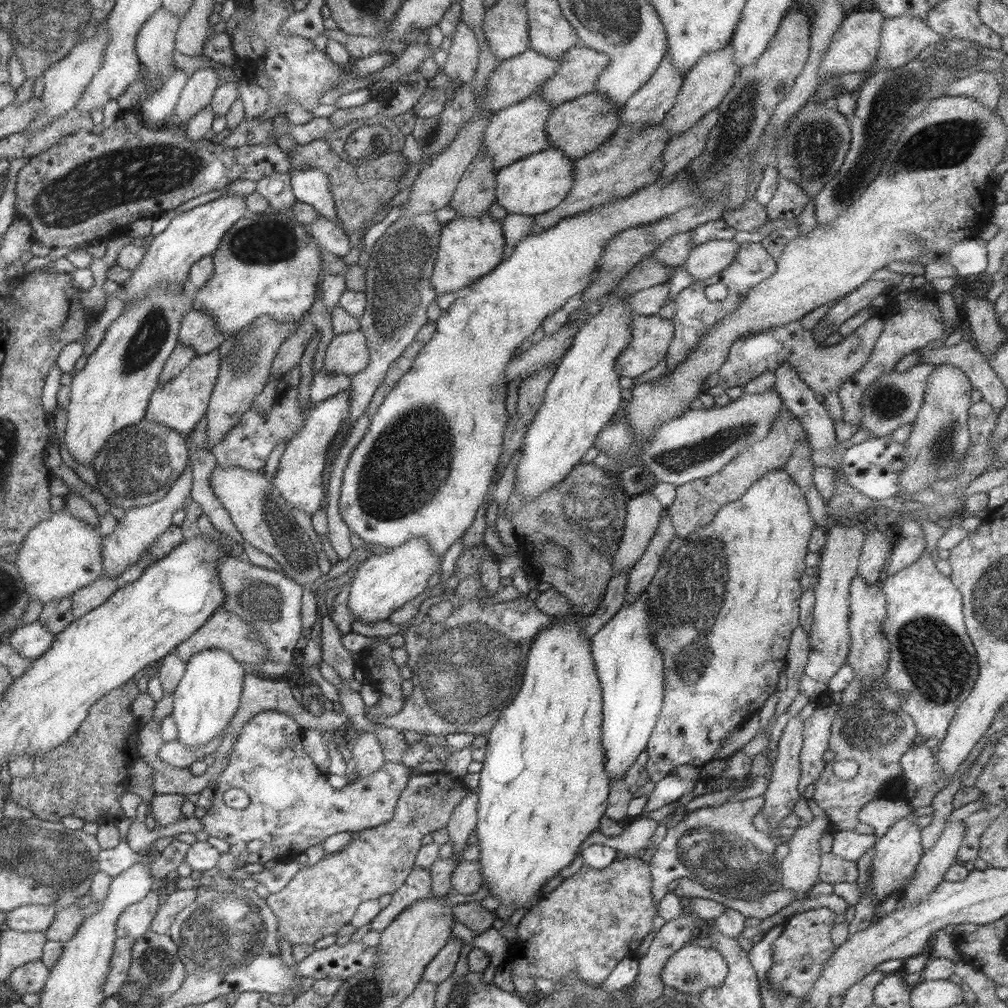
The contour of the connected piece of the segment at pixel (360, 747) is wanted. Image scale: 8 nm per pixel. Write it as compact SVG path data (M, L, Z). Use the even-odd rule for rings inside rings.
M361 732L361 735L357 735L355 741L349 745L349 749L355 764L353 778L373 775L373 772L383 765L383 752L373 733Z

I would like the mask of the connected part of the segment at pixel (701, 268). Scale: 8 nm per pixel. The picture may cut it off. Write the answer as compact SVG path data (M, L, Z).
M733 239L708 240L689 250L682 268L691 275L693 283L701 282L729 266L737 250L738 244Z

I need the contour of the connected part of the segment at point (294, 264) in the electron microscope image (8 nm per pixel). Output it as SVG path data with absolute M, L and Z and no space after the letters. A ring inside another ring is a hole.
M275 210L247 214L225 232L217 250L212 255L213 275L193 296L191 308L205 311L213 318L215 328L231 336L250 324L257 316L271 316L275 322L295 322L310 311L315 301L317 279L321 276L321 254L316 240L308 233L307 226L293 217Z

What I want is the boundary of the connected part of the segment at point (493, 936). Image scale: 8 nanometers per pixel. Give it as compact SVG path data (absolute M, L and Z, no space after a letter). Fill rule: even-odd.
M494 927L475 934L472 940L472 946L472 948L478 948L486 952L490 958L489 964L481 973L481 980L486 985L491 984L494 972L498 969L500 964L506 962L512 952L507 947L506 940Z

